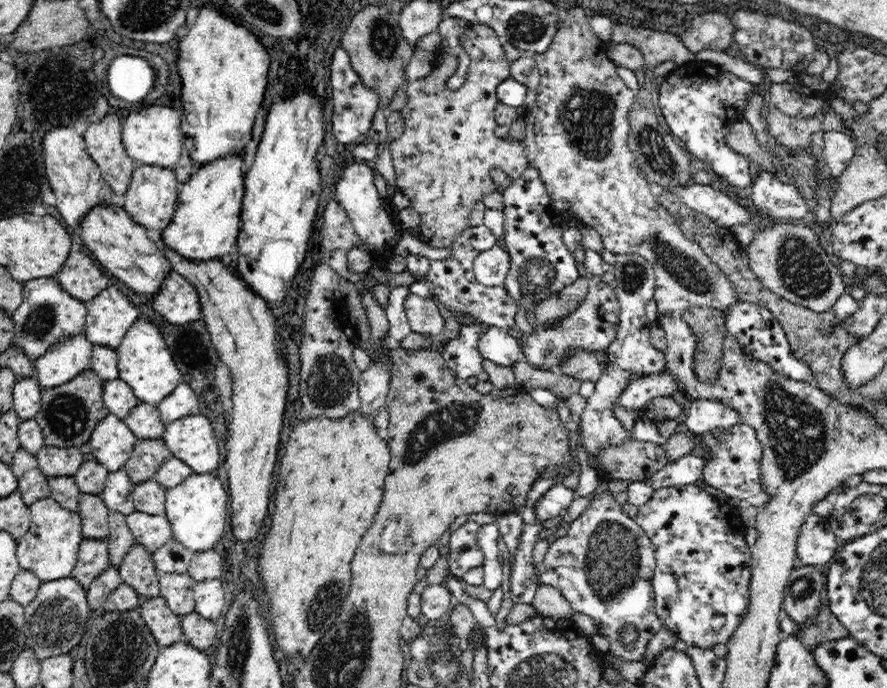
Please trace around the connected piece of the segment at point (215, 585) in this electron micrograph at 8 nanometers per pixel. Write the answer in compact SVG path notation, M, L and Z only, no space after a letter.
M210 579L197 582L193 588L194 591L194 611L202 617L215 621L227 600L225 600L226 589L222 586L220 579Z

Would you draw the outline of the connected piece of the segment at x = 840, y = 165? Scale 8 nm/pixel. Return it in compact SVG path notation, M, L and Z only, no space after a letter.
M827 131L823 133L826 144L822 156L826 162L827 176L838 178L850 164L854 156L855 146L853 139L843 131Z

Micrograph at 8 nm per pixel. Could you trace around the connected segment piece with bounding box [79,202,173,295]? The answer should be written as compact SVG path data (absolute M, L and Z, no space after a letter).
M108 202L90 208L80 222L79 230L90 256L136 293L158 294L160 286L173 271L172 264L160 252L156 242L148 238L146 229L136 223L124 207Z

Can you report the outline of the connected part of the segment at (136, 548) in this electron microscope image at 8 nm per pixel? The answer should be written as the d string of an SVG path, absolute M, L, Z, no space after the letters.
M135 542L118 568L122 582L148 598L160 595L159 574L152 556L153 553Z

